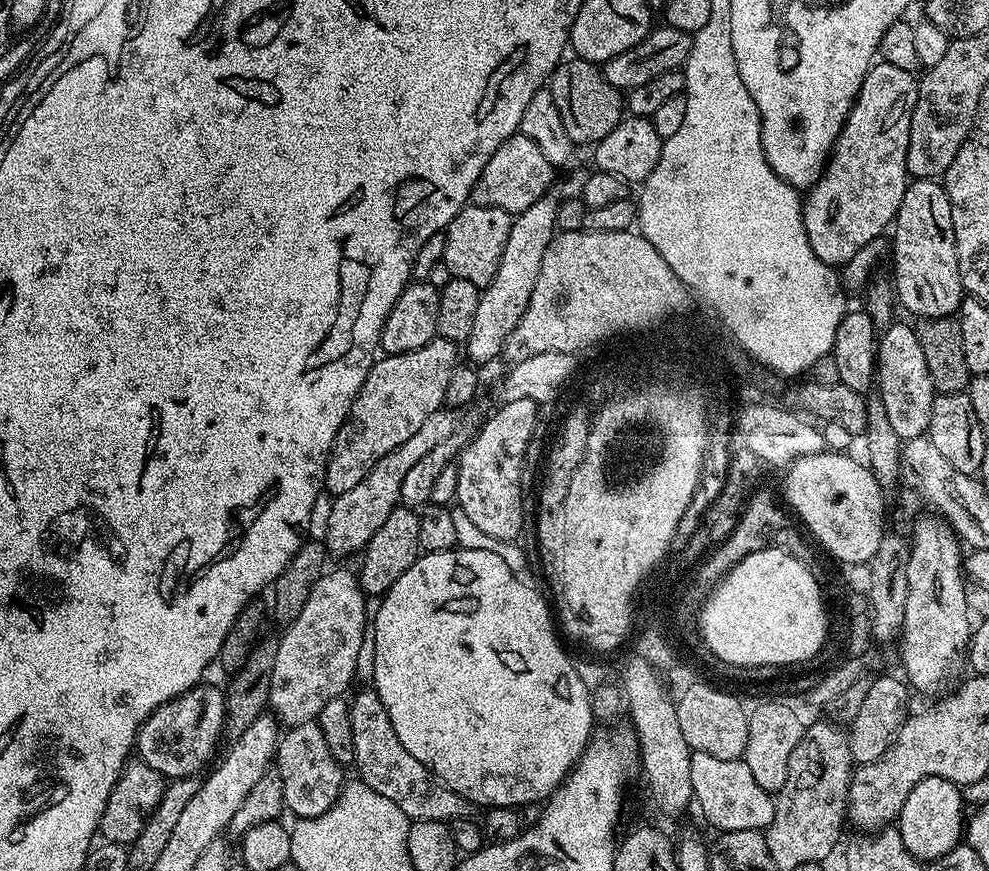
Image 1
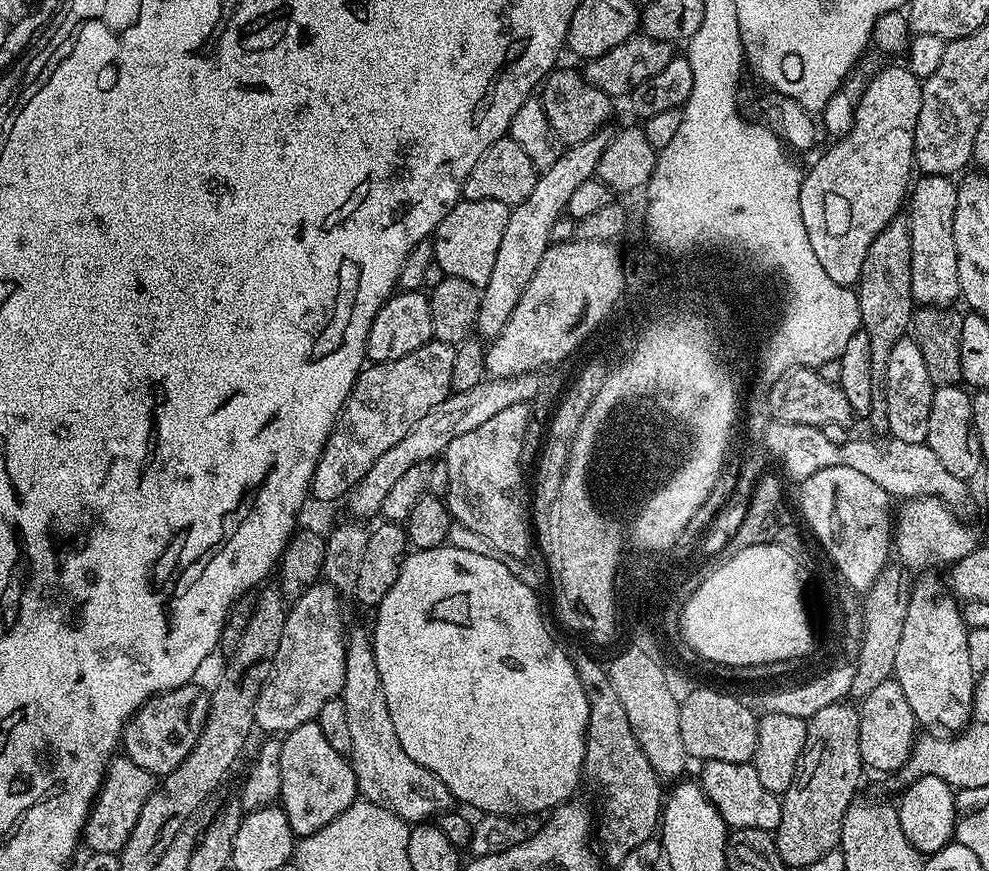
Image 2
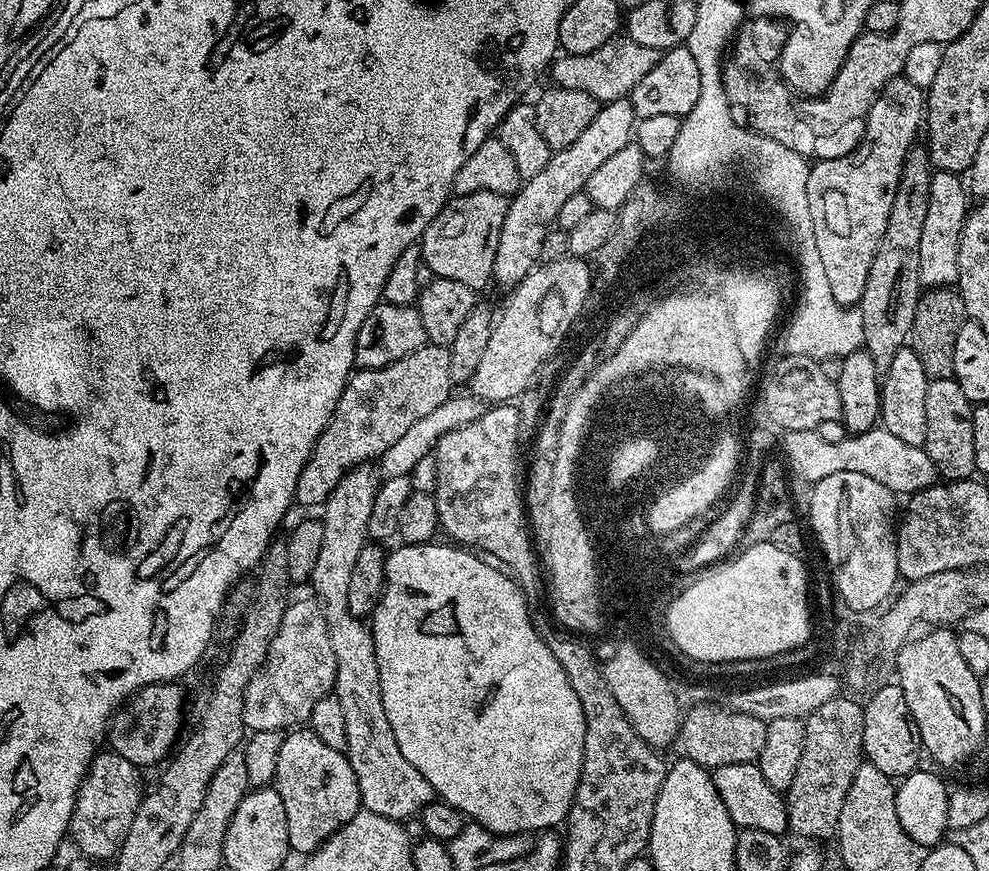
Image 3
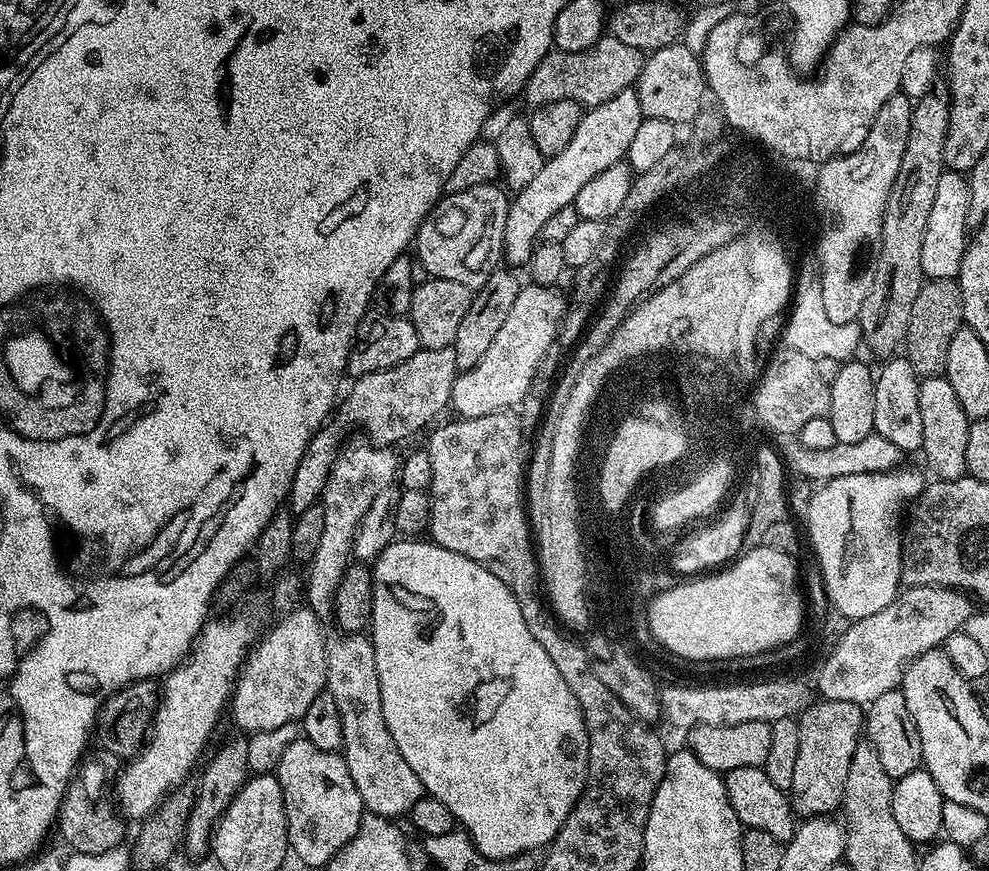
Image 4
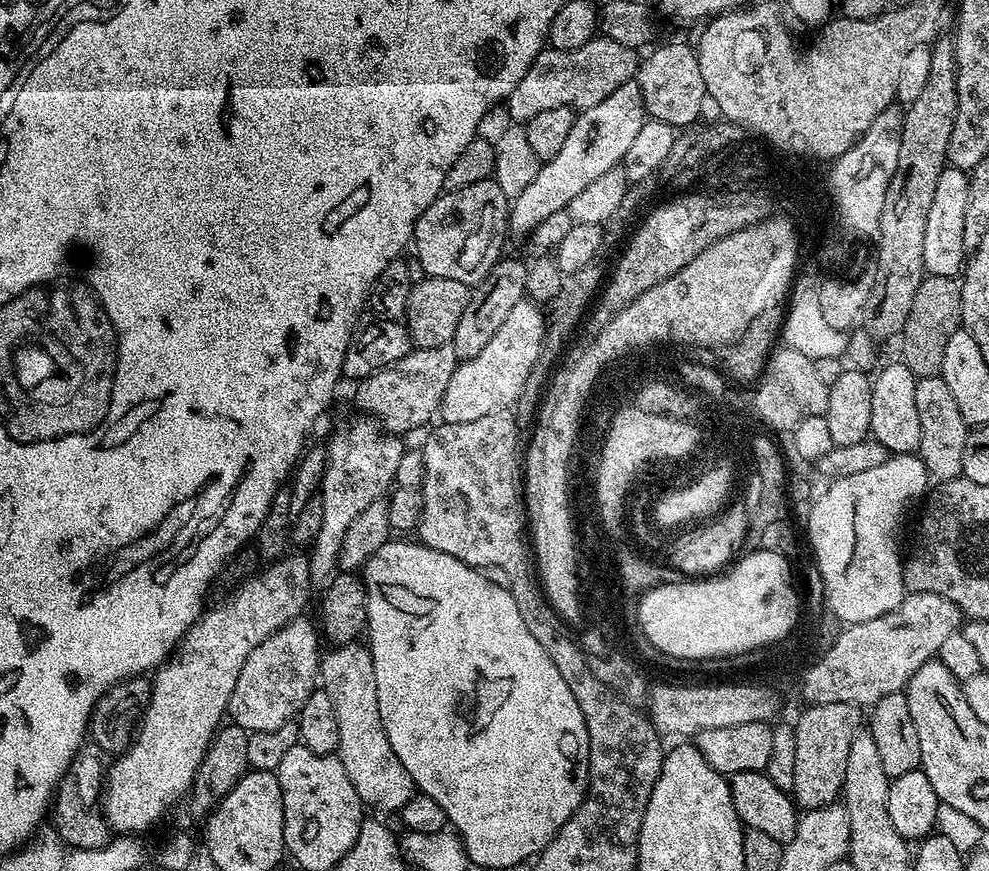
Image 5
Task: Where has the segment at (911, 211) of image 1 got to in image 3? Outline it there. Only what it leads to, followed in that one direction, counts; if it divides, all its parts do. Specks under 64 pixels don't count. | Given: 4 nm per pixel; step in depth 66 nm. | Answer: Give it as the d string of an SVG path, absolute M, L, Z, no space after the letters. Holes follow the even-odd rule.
M933 171L930 178L930 194L926 206L926 218L922 222L922 246L918 246L918 270L925 289L947 288L958 278L958 242L964 220L970 211L966 184L957 173Z

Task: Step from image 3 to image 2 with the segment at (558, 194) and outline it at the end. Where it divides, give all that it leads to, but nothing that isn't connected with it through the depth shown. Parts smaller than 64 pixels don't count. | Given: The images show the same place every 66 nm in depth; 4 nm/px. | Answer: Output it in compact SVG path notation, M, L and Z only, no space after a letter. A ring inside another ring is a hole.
M604 130L595 132L590 138L586 138L586 142L571 145L567 150L561 151L554 166L543 169L537 175L534 190L530 190L530 198L512 208L510 222L506 222L506 231L502 233L502 242L498 246L498 258L494 261L490 282L486 282L480 293L475 331L481 332L481 337L497 336L502 326L506 326L510 314L514 314L514 306L518 306L522 290L530 286L530 278L534 278L534 270L538 270L542 254L546 254L548 245L552 243L550 230L557 218L565 215L570 194L574 194L574 190L582 186L582 182L595 177L598 158L602 158L602 150L606 150L610 139L609 133L606 133Z

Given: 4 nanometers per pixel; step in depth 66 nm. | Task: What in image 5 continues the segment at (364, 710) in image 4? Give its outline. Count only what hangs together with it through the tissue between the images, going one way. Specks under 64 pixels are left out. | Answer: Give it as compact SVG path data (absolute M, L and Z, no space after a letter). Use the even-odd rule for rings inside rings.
M360 642L329 647L321 655L318 680L322 690L330 694L330 702L334 702L334 714L338 714L338 755L342 766L346 766L350 782L354 782L354 790L358 790L360 803L369 809L377 808L380 812L399 813L400 808L406 806L414 795L414 785L410 774L406 774L406 766L398 762L398 754L394 754L394 746L390 746L390 738L386 738L386 730L378 714L378 686L374 682L372 651Z

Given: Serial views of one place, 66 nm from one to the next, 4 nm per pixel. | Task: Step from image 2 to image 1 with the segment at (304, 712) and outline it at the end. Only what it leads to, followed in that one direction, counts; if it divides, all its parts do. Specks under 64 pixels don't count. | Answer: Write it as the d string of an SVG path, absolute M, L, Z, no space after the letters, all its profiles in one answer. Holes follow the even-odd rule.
M328 570L318 578L318 582L314 582L314 590L310 590L310 598L306 598L302 614L298 614L298 618L294 618L294 622L283 629L284 636L279 637L278 654L274 658L267 707L281 725L291 726L315 721L322 706L326 706L330 698L338 698L347 693L348 683L355 678L356 667L360 664L360 651L363 648L365 651L366 648L366 625L370 616L369 613L368 616L364 613L364 603L364 591L360 589L360 581L353 573L351 576L348 572Z

